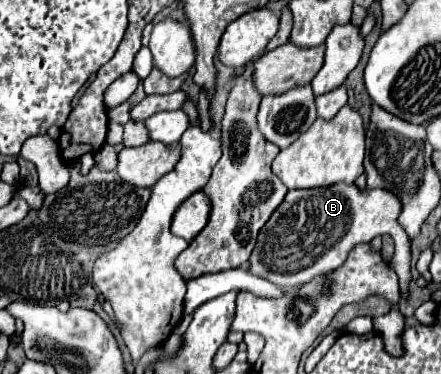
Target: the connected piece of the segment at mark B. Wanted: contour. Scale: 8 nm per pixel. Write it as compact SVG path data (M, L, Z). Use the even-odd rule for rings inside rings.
M336 183L334 187L310 191L288 191L282 205L272 213L258 235L250 257L250 271L282 289L298 287L320 273L340 267L354 245L370 243L376 235L390 235L394 239L395 253L389 267L398 273L400 291L406 295L410 281L410 239L398 223L400 213L402 205L398 199L382 189L370 191L348 183Z

